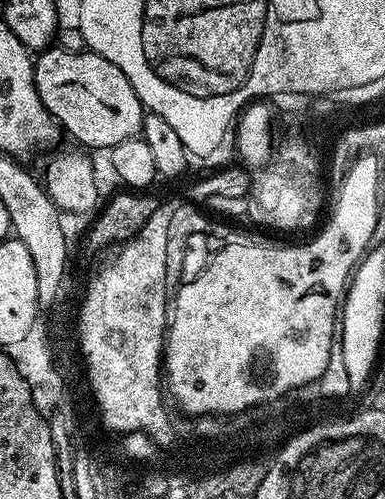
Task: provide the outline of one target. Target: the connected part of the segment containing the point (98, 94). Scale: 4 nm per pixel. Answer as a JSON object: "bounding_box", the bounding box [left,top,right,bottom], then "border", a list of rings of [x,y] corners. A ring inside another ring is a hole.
{"bounding_box":[34,48,144,151],"border":[[[47,48],[34,58],[34,83],[36,84],[36,92],[40,96],[40,100],[44,104],[44,108],[54,118],[55,122],[58,123],[59,127],[63,131],[66,130],[75,138],[75,143],[81,144],[83,147],[91,148],[95,146],[96,149],[105,151],[111,146],[120,144],[120,140],[128,140],[129,138],[137,138],[142,132],[142,120],[144,117],[144,107],[136,96],[136,92],[132,88],[132,84],[128,80],[128,76],[124,76],[124,72],[120,72],[120,68],[116,68],[116,64],[112,64],[108,60],[104,60],[96,53],[85,52],[86,54],[73,54],[70,50],[54,50],[55,48]]]}

